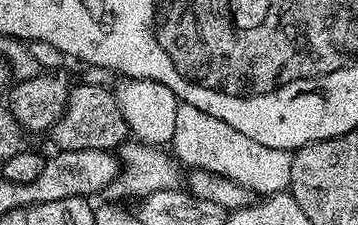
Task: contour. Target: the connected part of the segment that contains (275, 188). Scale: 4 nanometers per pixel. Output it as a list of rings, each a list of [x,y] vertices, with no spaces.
[[[179,103],[170,148],[177,161],[185,167],[222,175],[242,184],[256,196],[283,194],[290,184],[293,151],[266,148],[266,144],[258,144],[258,140],[251,140],[193,105]]]

